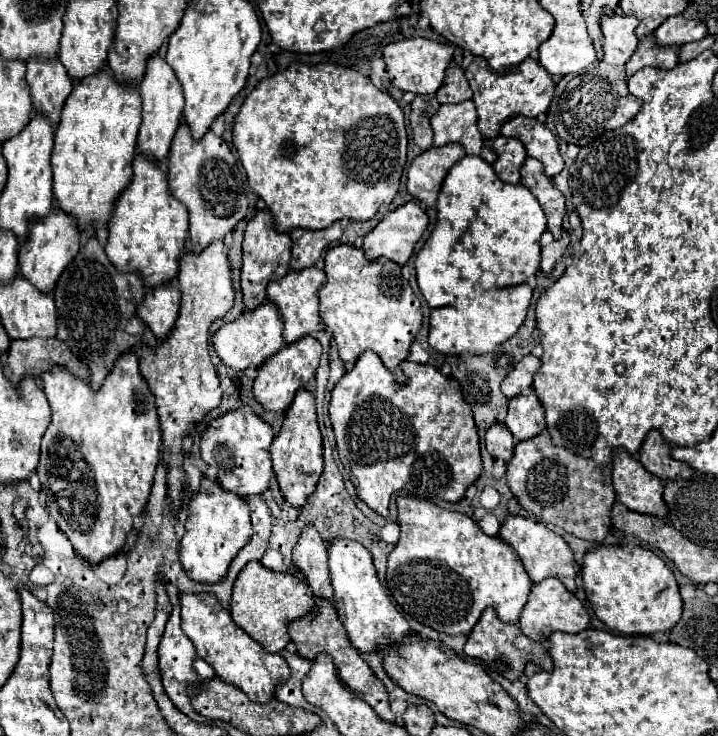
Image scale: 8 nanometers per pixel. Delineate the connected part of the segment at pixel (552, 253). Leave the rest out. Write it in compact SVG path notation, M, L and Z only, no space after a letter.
M545 231L541 235L541 271L549 273L553 269L553 265L557 263L557 259L563 257L565 249L569 245L569 239L553 239L553 235L549 231Z

